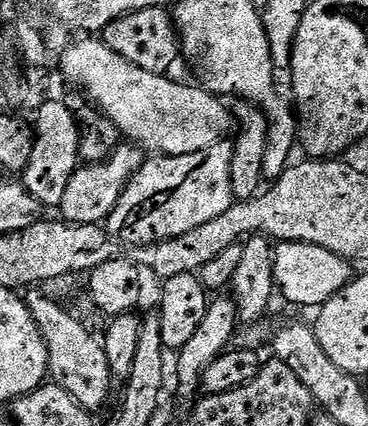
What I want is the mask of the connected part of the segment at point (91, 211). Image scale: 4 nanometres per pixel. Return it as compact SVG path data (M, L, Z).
M121 143L105 161L99 161L97 165L85 164L77 169L66 187L66 195L62 195L59 216L69 225L99 225L107 222L122 191L132 176L144 166L145 160L145 150L139 144Z

